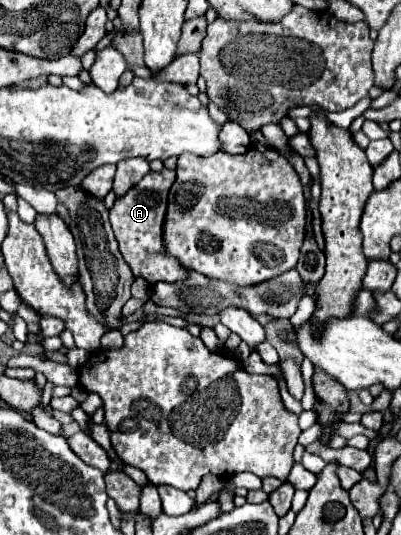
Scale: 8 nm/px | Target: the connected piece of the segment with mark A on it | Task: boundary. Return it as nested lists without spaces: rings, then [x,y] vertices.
[[[163,169],[159,173],[147,173],[139,185],[129,189],[129,193],[115,201],[109,221],[115,233],[115,239],[119,241],[119,251],[125,259],[125,263],[131,267],[135,277],[143,277],[149,285],[155,285],[159,281],[175,283],[185,281],[189,277],[189,269],[177,261],[177,257],[169,255],[165,251],[163,243],[163,223],[165,223],[165,211],[167,211],[167,193],[175,181],[175,171]]]

